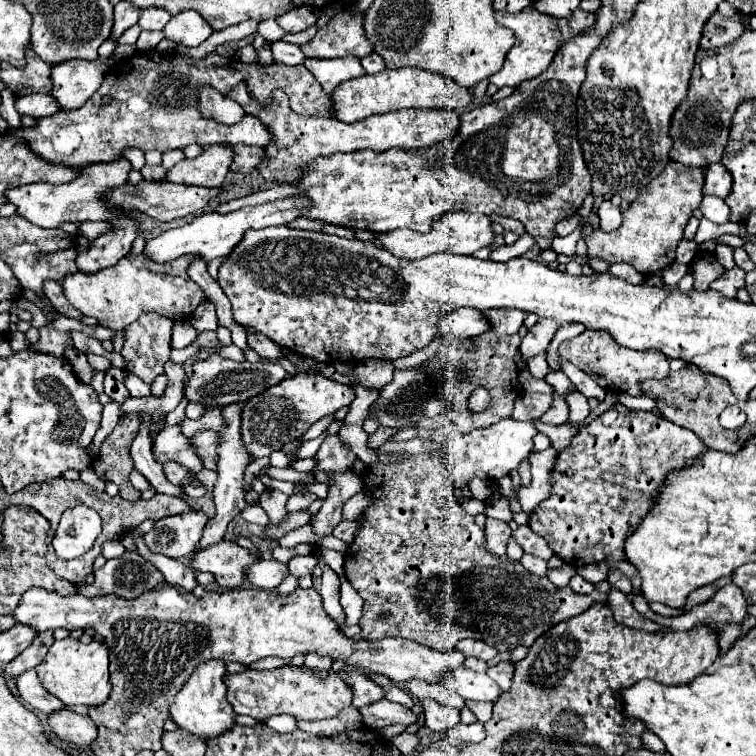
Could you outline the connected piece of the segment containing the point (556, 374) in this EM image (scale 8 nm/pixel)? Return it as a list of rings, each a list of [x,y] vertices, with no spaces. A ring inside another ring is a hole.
[[[562,370],[550,372],[544,380],[546,380],[548,384],[552,384],[554,390],[556,390],[556,394],[560,394],[560,396],[564,396],[564,394],[570,392],[570,390],[574,390],[574,384],[568,380],[568,376],[566,376]]]

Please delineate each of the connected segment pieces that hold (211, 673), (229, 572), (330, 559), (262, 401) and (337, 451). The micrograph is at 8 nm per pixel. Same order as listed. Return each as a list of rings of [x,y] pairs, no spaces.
[[[212,660],[206,664],[200,664],[188,682],[182,686],[182,690],[176,694],[174,704],[170,706],[170,718],[176,722],[178,728],[198,736],[200,740],[212,740],[224,732],[228,732],[232,726],[236,726],[236,714],[232,706],[226,702],[226,686],[222,682],[226,674],[226,664],[220,660]]]
[[[222,540],[214,546],[198,550],[192,558],[192,568],[198,572],[212,572],[216,582],[224,588],[240,588],[246,582],[244,570],[256,560],[260,558],[254,556],[252,550]]]
[[[324,548],[324,550],[322,550],[322,556],[326,558],[326,564],[328,564],[338,576],[344,576],[344,554],[342,554],[342,552]]]
[[[320,372],[288,376],[280,384],[264,390],[244,404],[240,426],[242,442],[254,458],[270,456],[272,452],[282,450],[284,444],[298,440],[314,422],[348,406],[352,400],[354,390],[348,384],[338,384]]]
[[[326,436],[314,460],[316,460],[314,472],[334,472],[336,474],[336,472],[344,472],[352,468],[352,462],[358,458],[348,450],[346,444],[340,442],[338,436]]]

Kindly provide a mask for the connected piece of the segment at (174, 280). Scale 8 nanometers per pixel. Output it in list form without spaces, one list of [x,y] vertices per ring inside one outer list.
[[[144,254],[140,256],[126,256],[116,262],[112,268],[104,268],[96,274],[76,272],[62,280],[64,294],[68,302],[80,310],[84,316],[94,316],[102,326],[112,330],[124,330],[142,312],[156,312],[166,316],[174,322],[186,320],[204,300],[204,292],[196,282],[192,282],[186,274],[186,266],[192,262],[194,256],[180,256],[170,264],[152,264]]]

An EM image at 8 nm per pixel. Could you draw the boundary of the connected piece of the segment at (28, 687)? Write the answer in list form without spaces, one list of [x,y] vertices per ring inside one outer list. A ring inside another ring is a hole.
[[[26,670],[24,674],[16,676],[16,690],[24,702],[28,702],[32,708],[36,708],[44,714],[64,708],[64,704],[56,696],[52,696],[50,692],[46,692],[42,688],[42,684],[36,676],[36,670]]]

